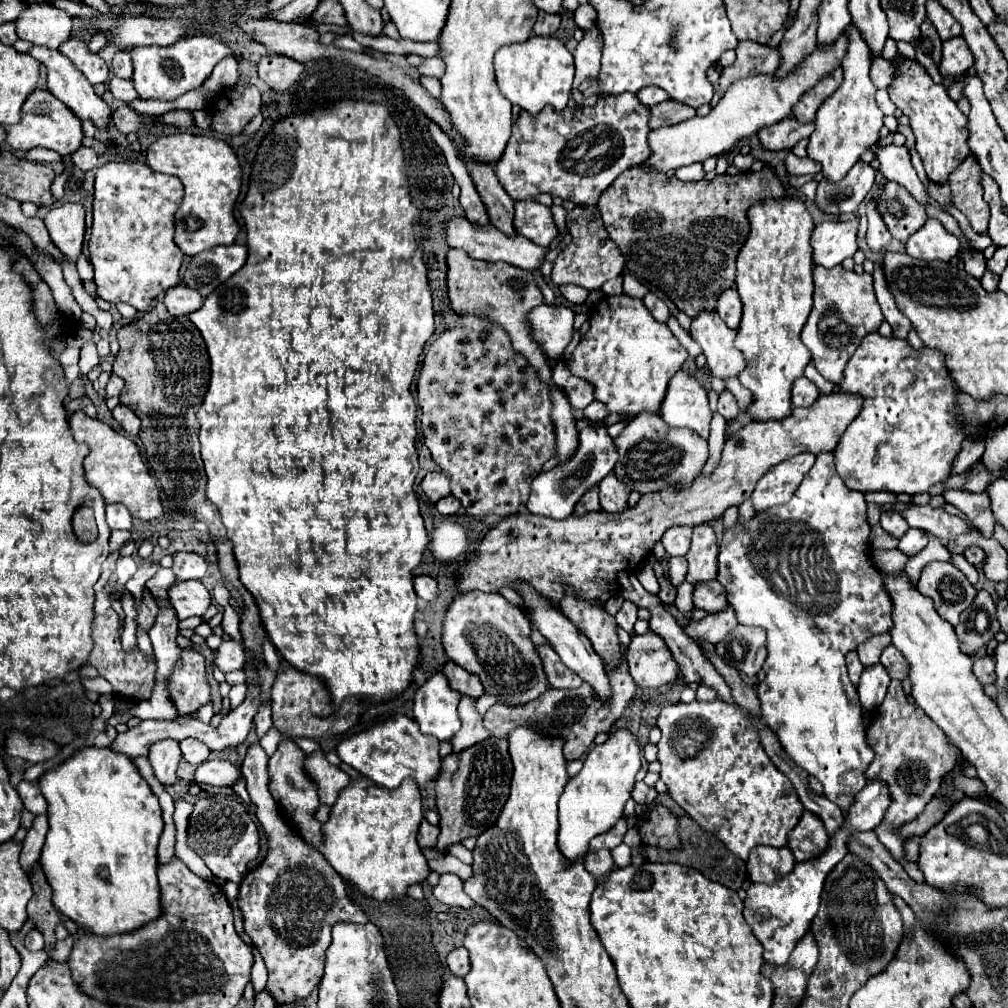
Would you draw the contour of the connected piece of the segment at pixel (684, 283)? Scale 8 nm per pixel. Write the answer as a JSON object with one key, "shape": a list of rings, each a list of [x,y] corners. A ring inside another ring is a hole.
{"shape":[[[632,166],[628,170],[624,170],[624,174],[620,174],[620,178],[616,178],[616,182],[612,182],[612,186],[608,186],[608,190],[604,190],[604,194],[600,196],[600,202],[598,202],[598,210],[602,214],[602,220],[604,220],[604,228],[608,230],[608,236],[616,242],[616,246],[622,250],[624,258],[626,258],[626,268],[630,274],[634,274],[638,280],[646,280],[650,282],[652,286],[660,288],[680,310],[684,310],[690,318],[694,318],[702,308],[706,310],[714,310],[716,306],[716,298],[722,290],[730,288],[734,284],[734,276],[736,276],[736,258],[738,258],[738,252],[740,248],[744,246],[748,234],[750,234],[750,222],[748,222],[748,210],[762,202],[762,200],[780,200],[786,196],[786,190],[784,190],[784,184],[780,182],[778,174],[776,174],[776,168],[774,166],[764,166],[760,172],[752,172],[752,170],[746,170],[746,172],[740,172],[740,174],[722,174],[722,176],[716,176],[712,180],[700,180],[700,182],[682,182],[678,180],[676,176],[666,176],[664,172],[658,172],[658,170],[648,170],[648,166]]]}

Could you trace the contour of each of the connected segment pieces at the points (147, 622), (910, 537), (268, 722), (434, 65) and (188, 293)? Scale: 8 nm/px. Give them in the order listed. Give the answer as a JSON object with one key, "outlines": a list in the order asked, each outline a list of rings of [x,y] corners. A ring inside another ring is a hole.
{"outlines":[[[[146,590],[146,592],[144,592],[144,600],[142,600],[140,608],[138,608],[138,616],[136,616],[138,632],[148,632],[148,630],[154,626],[156,614],[158,614],[158,606],[156,606],[156,602],[154,602],[154,596]]],[[[910,528],[910,530],[904,534],[904,538],[900,538],[898,550],[902,550],[902,552],[908,554],[908,556],[914,556],[914,554],[918,554],[926,544],[928,544],[928,534],[924,534],[922,530]]],[[[270,696],[267,701],[261,704],[261,707],[259,707],[253,721],[256,727],[256,734],[259,739],[262,738],[273,726]]],[[[424,58],[422,64],[418,66],[418,72],[422,76],[434,76],[440,78],[444,74],[444,62],[440,58]]],[[[178,284],[178,286],[170,288],[164,296],[164,304],[166,304],[166,308],[172,316],[192,314],[202,306],[202,302],[204,302],[204,298],[196,290],[188,288],[184,284]]]]}

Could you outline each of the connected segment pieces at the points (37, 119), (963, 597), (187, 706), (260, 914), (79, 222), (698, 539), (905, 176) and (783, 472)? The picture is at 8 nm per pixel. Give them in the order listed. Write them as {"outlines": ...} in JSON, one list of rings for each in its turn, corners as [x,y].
{"outlines":[[[[34,90],[22,106],[20,124],[6,126],[4,130],[6,130],[6,144],[14,150],[32,150],[32,148],[40,146],[40,148],[56,150],[62,156],[78,150],[80,142],[84,138],[80,120],[74,118],[74,114],[58,98],[54,98],[48,90]]],[[[928,562],[918,580],[918,590],[934,600],[936,612],[952,626],[958,616],[972,604],[976,588],[950,562]]],[[[184,650],[168,682],[168,690],[180,716],[194,714],[200,706],[210,702],[210,684],[204,672],[204,656],[196,650]]],[[[260,744],[250,746],[248,754],[244,758],[244,764],[242,764],[242,776],[246,778],[246,788],[248,788],[250,800],[256,806],[256,816],[258,816],[258,820],[260,820],[264,832],[266,832],[268,854],[266,854],[264,862],[256,870],[248,872],[244,876],[244,880],[240,882],[238,906],[240,906],[242,916],[244,916],[244,932],[258,946],[258,950],[264,958],[264,964],[268,968],[266,990],[274,996],[274,1000],[278,1004],[292,1004],[298,998],[308,996],[318,986],[318,982],[324,974],[324,952],[330,946],[332,926],[336,922],[366,924],[368,918],[362,912],[362,908],[356,902],[350,900],[346,884],[340,878],[340,874],[336,874],[332,864],[326,862],[326,858],[318,850],[314,850],[306,842],[302,842],[302,838],[296,832],[292,832],[292,828],[280,818],[278,806],[268,792],[266,764],[268,764],[268,756],[260,748]]],[[[66,202],[56,208],[52,208],[44,224],[50,232],[52,242],[64,252],[66,264],[64,266],[76,266],[76,258],[82,252],[84,242],[84,206],[78,202]]],[[[700,524],[692,532],[692,546],[686,554],[686,560],[690,564],[686,580],[690,584],[706,582],[716,578],[718,570],[718,540],[714,534],[714,528],[708,524]]],[[[890,144],[886,148],[878,148],[876,158],[880,160],[880,172],[888,182],[896,182],[904,186],[920,204],[924,206],[928,204],[928,190],[924,182],[918,178],[906,146]]],[[[798,454],[796,458],[788,458],[788,462],[780,462],[780,466],[772,466],[752,492],[754,510],[764,512],[772,506],[788,502],[814,462],[814,454]]]]}

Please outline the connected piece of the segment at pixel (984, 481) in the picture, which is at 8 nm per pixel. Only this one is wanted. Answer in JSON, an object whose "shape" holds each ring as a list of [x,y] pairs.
{"shape":[[[980,462],[980,464],[972,466],[970,476],[968,476],[966,484],[964,484],[964,490],[968,490],[968,492],[984,492],[988,488],[988,484],[990,484],[990,472]]]}

